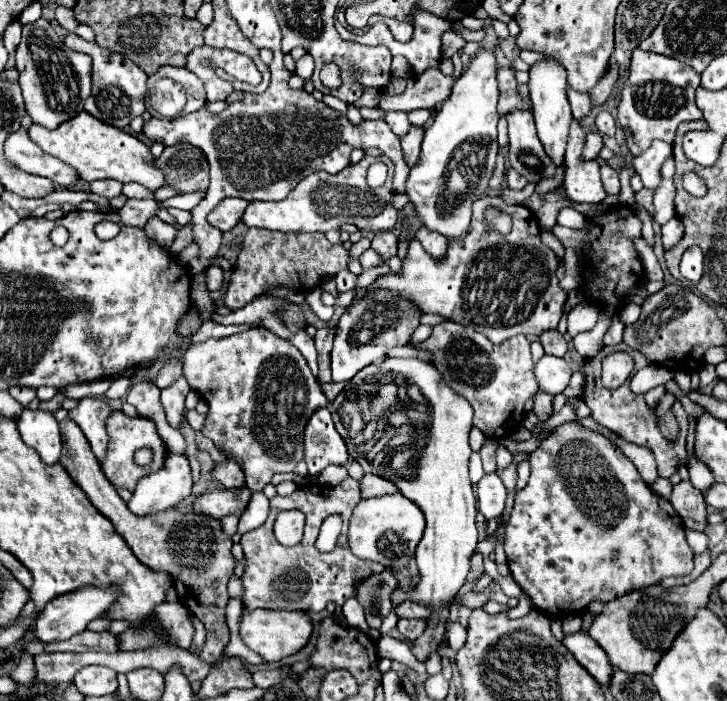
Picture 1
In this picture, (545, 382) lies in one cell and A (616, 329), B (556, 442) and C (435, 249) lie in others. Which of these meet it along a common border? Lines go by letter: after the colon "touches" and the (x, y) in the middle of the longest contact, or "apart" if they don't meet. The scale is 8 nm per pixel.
A: apart
B: apart
C: apart

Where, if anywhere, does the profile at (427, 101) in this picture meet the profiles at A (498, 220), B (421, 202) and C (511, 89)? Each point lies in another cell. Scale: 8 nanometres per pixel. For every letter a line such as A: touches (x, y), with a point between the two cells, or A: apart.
A: apart
B: touches (449, 95)
C: apart

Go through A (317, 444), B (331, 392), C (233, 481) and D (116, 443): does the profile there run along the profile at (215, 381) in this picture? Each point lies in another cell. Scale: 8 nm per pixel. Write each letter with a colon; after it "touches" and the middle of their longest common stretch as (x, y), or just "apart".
A: touches (305, 428)
B: touches (324, 393)
C: touches (241, 467)
D: apart

